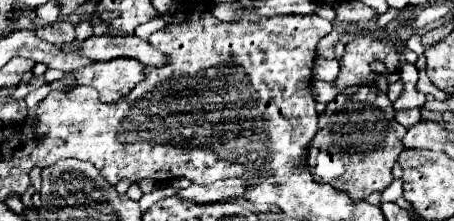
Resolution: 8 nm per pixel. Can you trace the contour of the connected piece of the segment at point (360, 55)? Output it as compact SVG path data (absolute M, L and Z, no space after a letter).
M357 36L345 44L345 52L337 62L341 70L333 84L339 92L349 86L377 84L377 72L371 70L371 62L383 62L387 74L399 72L397 48L389 36Z

